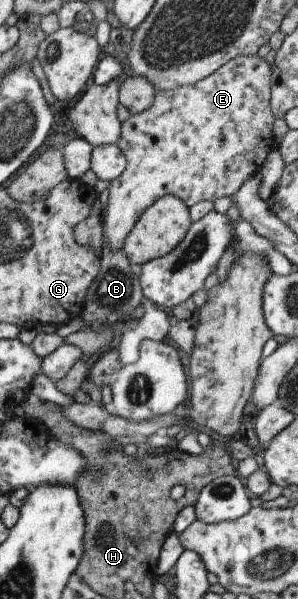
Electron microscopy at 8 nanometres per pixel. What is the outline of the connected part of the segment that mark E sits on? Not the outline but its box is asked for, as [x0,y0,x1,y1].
[98,54,274,250]

